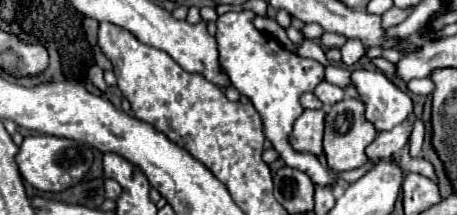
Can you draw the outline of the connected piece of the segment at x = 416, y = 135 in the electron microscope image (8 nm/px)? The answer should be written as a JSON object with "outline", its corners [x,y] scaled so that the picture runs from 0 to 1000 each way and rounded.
{"outline":[[[912,558],[912,567],[904,577],[904,614],[899,614],[899,651],[895,651],[895,698],[899,698],[899,726],[917,726],[917,716],[921,716],[926,623],[930,623],[926,567],[921,567],[921,558]]]}

